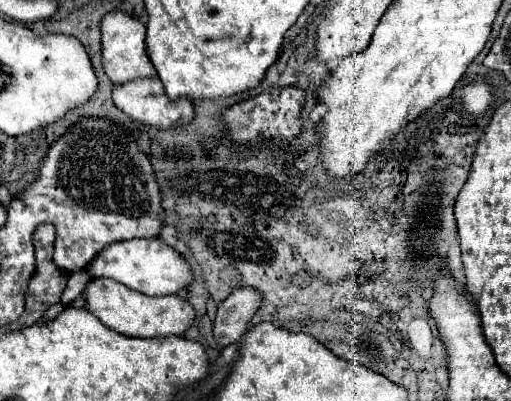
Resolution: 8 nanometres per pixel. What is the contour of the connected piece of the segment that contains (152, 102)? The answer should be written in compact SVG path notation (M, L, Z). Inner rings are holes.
M137 79L131 83L119 85L113 89L113 101L131 119L135 119L143 125L149 125L149 127L175 129L175 127L185 127L185 125L189 125L189 121L193 121L193 103L189 99L179 99L177 103L169 101L159 79Z

